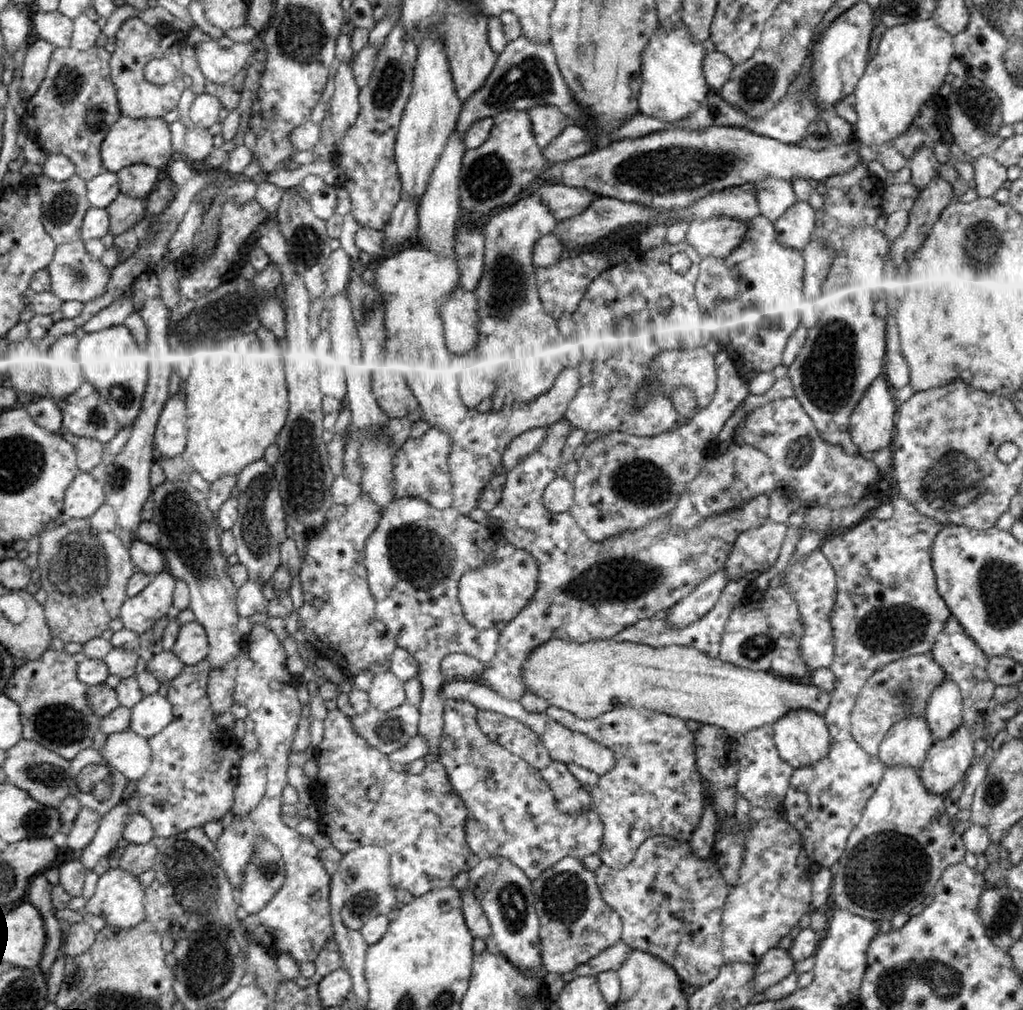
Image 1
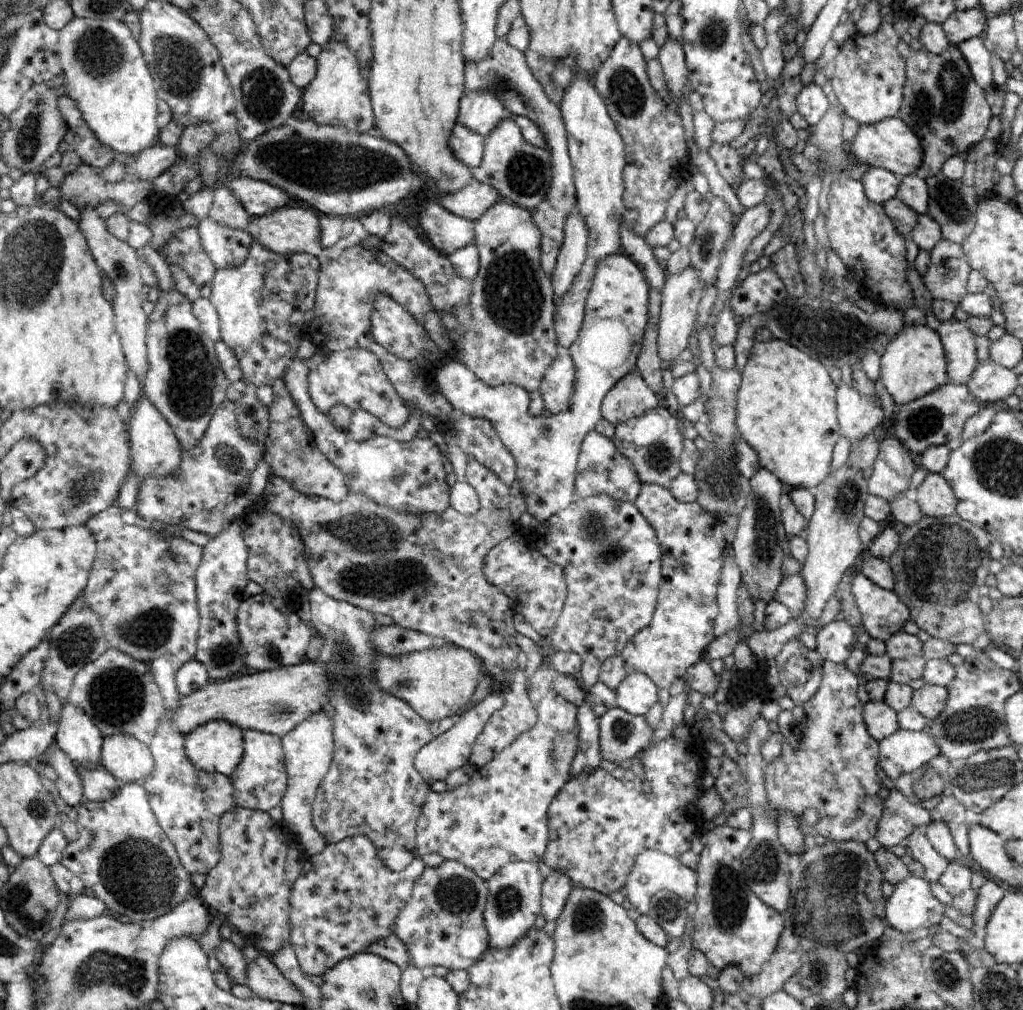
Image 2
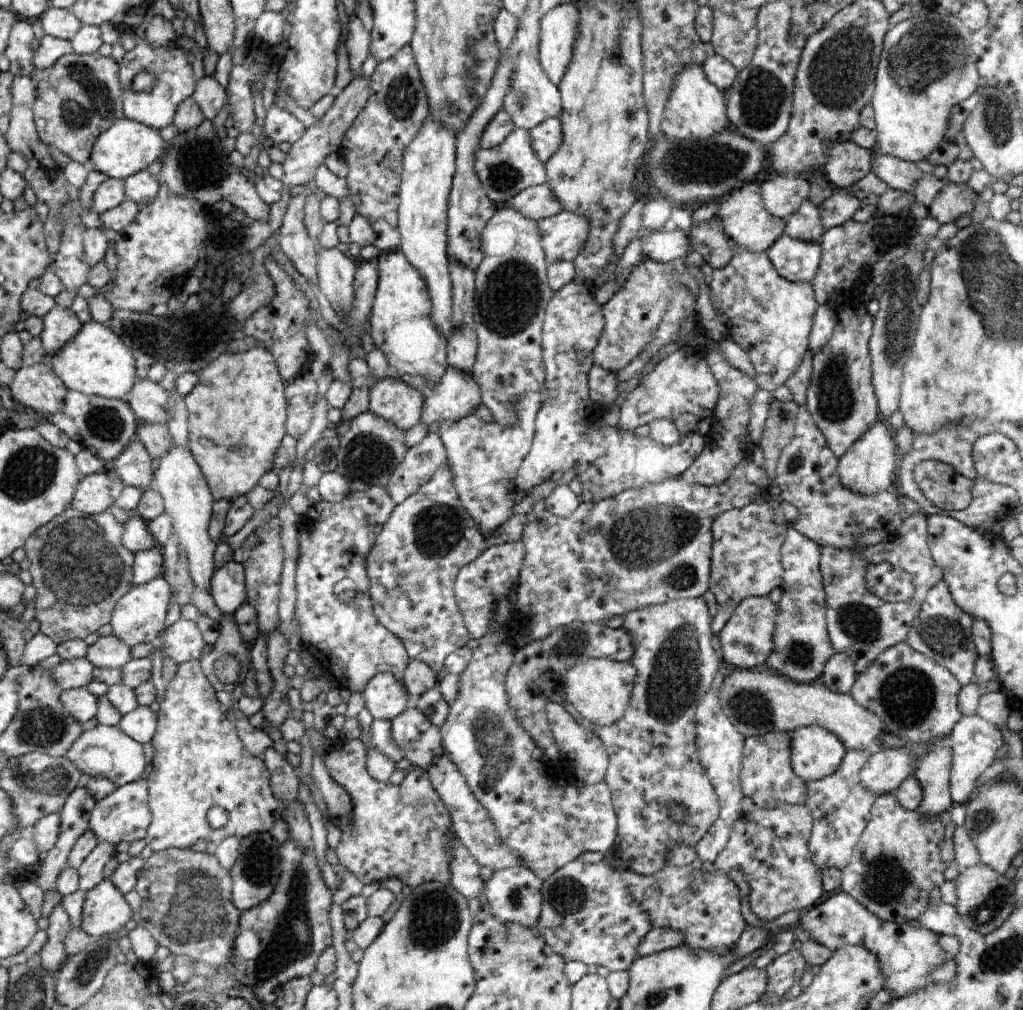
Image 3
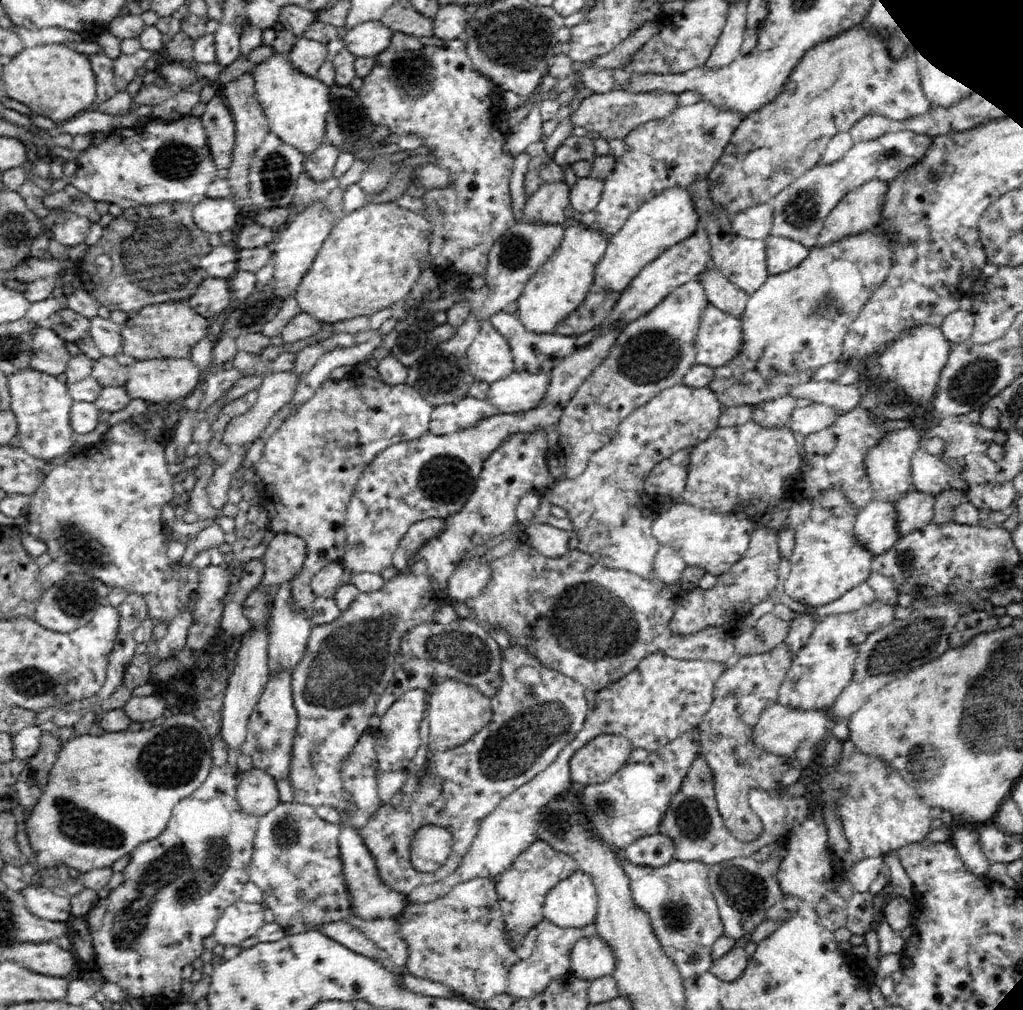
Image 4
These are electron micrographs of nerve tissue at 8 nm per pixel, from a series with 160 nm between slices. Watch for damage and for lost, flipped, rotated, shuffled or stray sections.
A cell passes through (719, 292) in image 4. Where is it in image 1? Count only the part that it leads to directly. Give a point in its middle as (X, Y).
(566, 202)

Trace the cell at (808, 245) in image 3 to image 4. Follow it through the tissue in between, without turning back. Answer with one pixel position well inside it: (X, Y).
(876, 533)

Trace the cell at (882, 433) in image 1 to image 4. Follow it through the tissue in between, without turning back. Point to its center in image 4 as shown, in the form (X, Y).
(781, 731)

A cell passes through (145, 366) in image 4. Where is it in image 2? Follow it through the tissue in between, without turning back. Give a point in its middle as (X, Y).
(835, 639)

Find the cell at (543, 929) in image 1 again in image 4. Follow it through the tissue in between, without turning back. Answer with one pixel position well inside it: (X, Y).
(295, 865)

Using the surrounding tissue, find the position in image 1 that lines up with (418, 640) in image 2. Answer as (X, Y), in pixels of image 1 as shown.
(607, 640)

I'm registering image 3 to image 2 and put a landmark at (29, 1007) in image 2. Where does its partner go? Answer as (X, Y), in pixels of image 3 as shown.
(993, 1007)

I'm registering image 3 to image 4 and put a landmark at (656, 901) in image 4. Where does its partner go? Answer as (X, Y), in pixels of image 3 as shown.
(886, 698)

